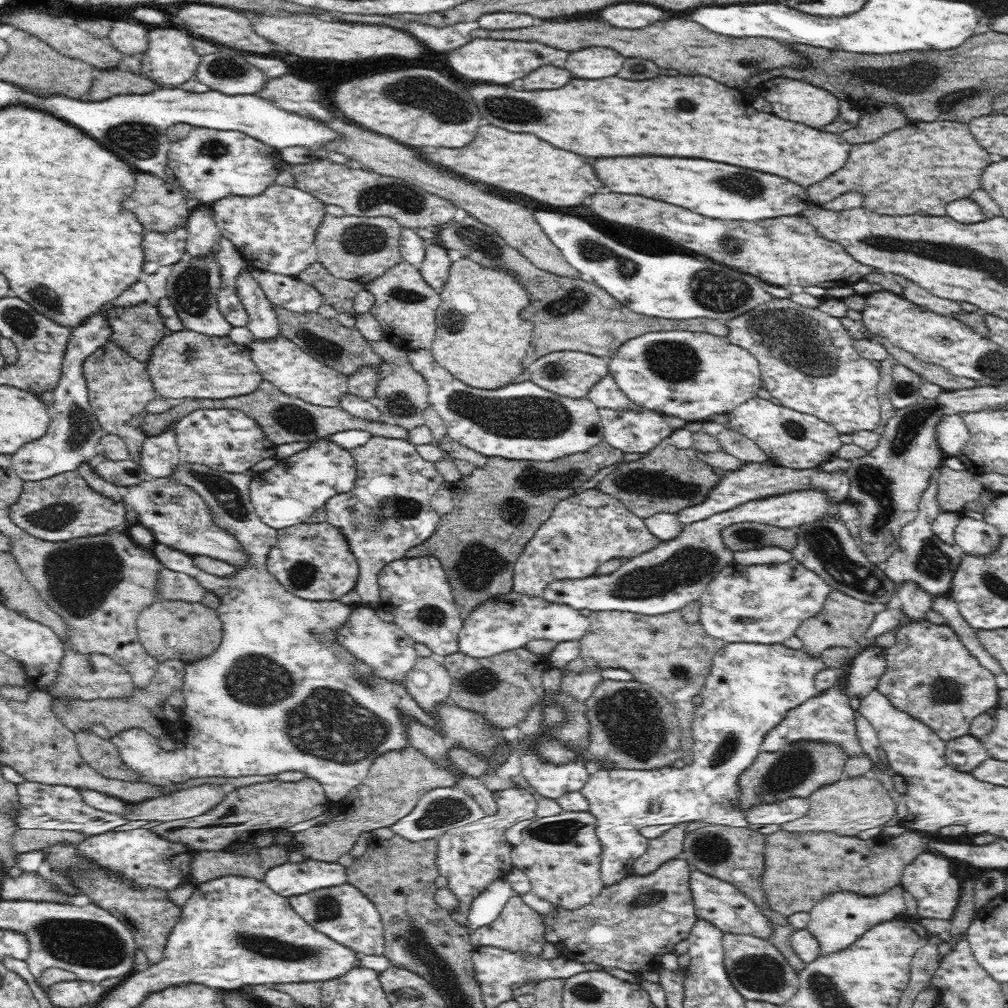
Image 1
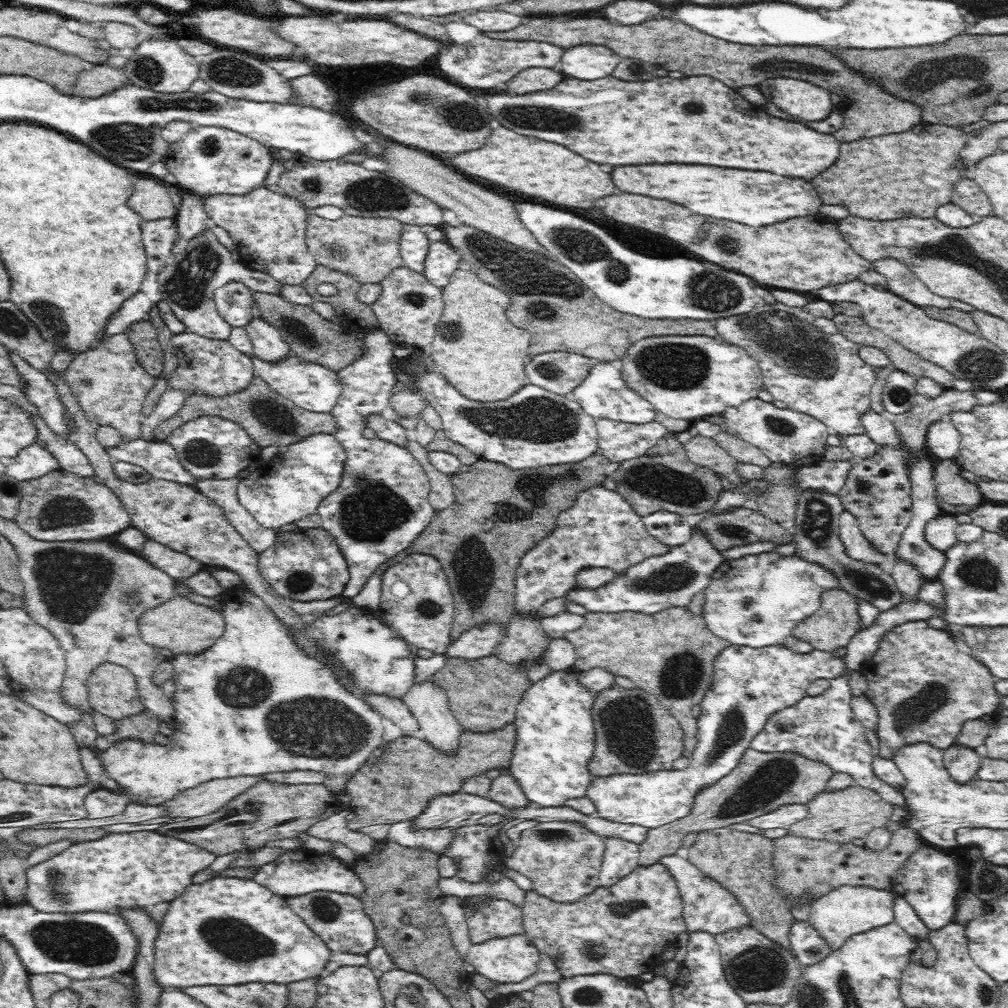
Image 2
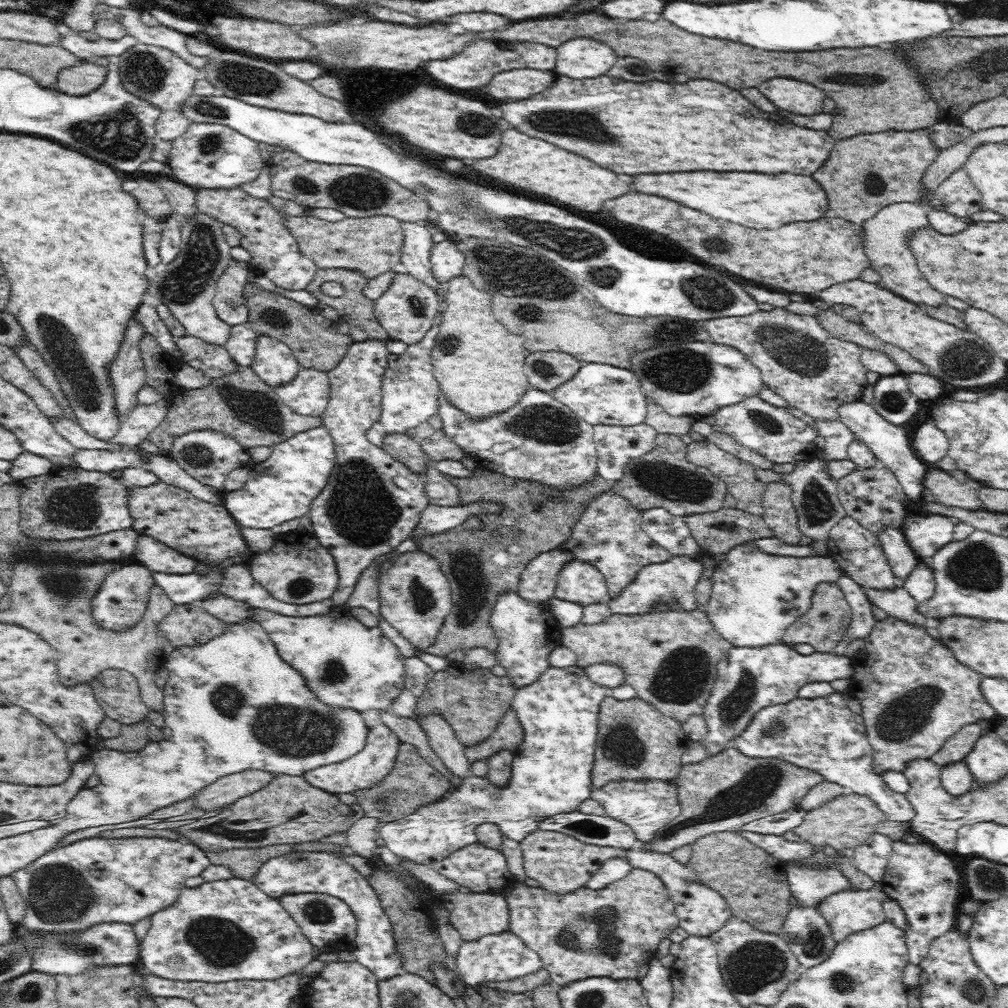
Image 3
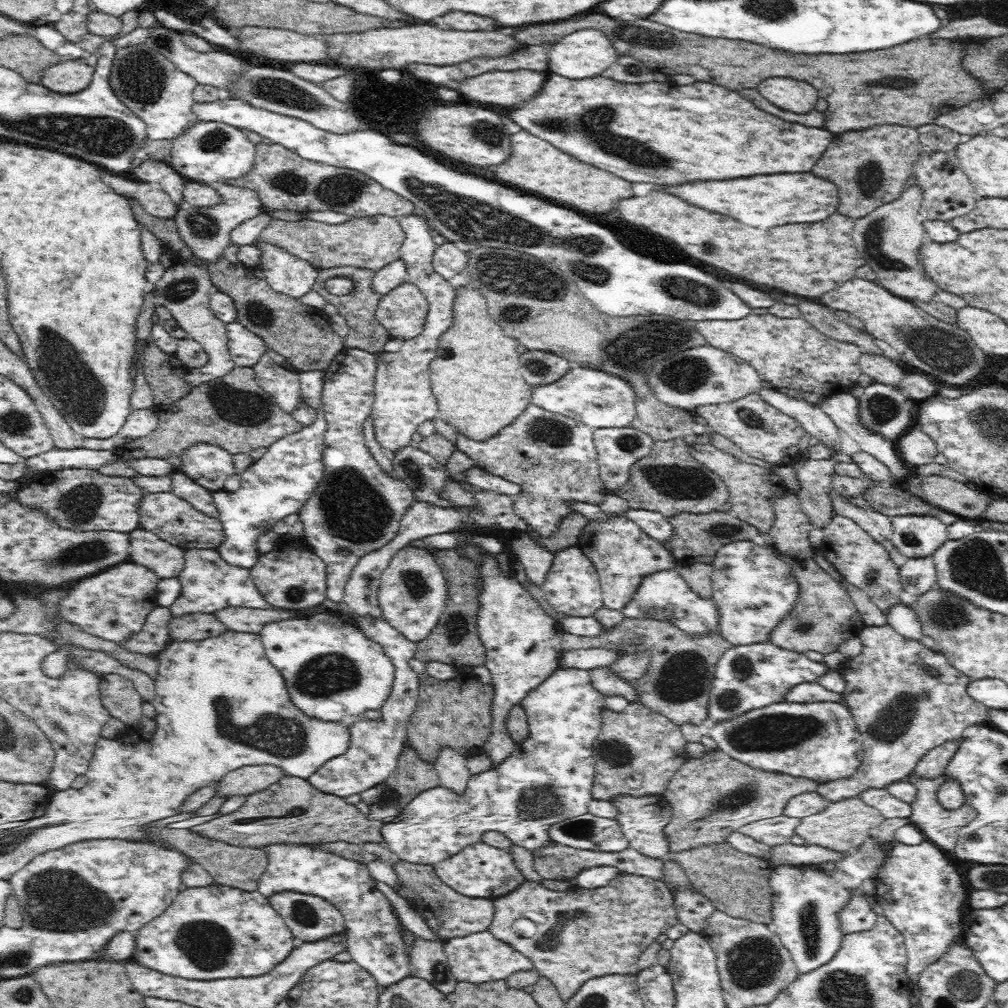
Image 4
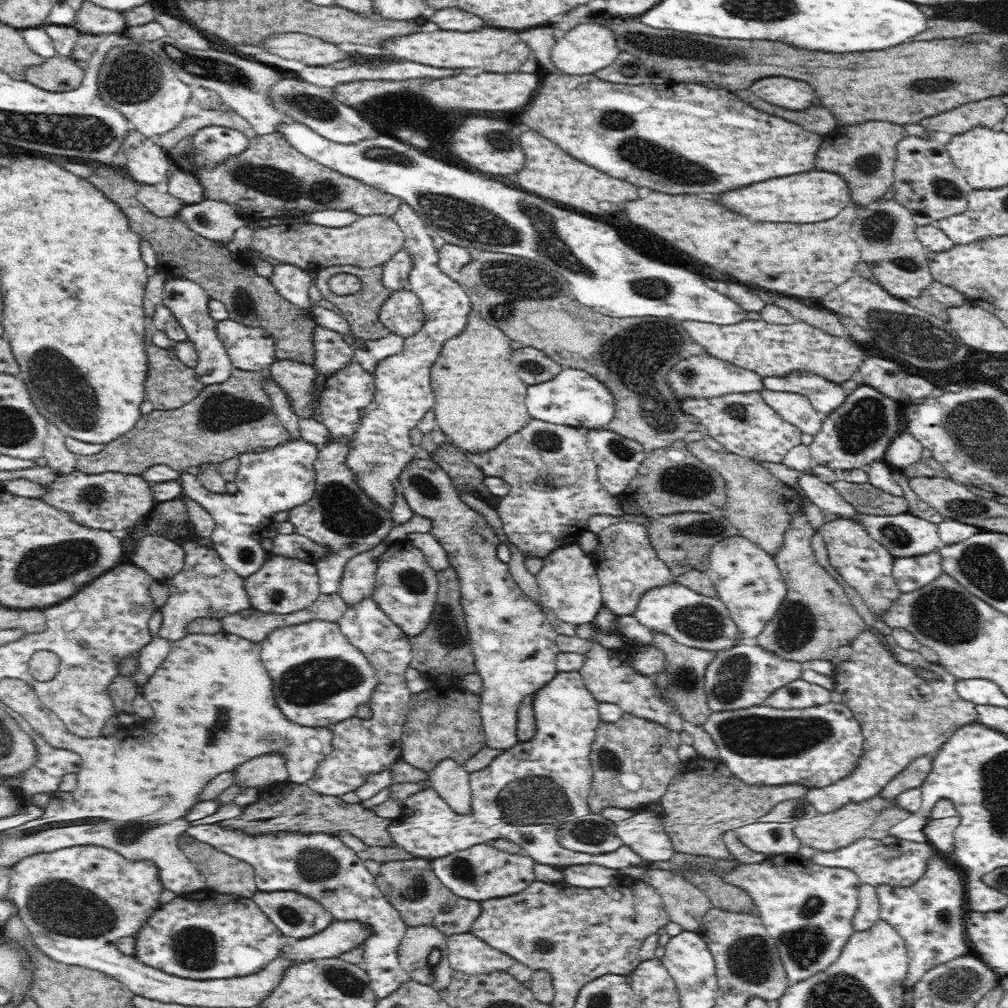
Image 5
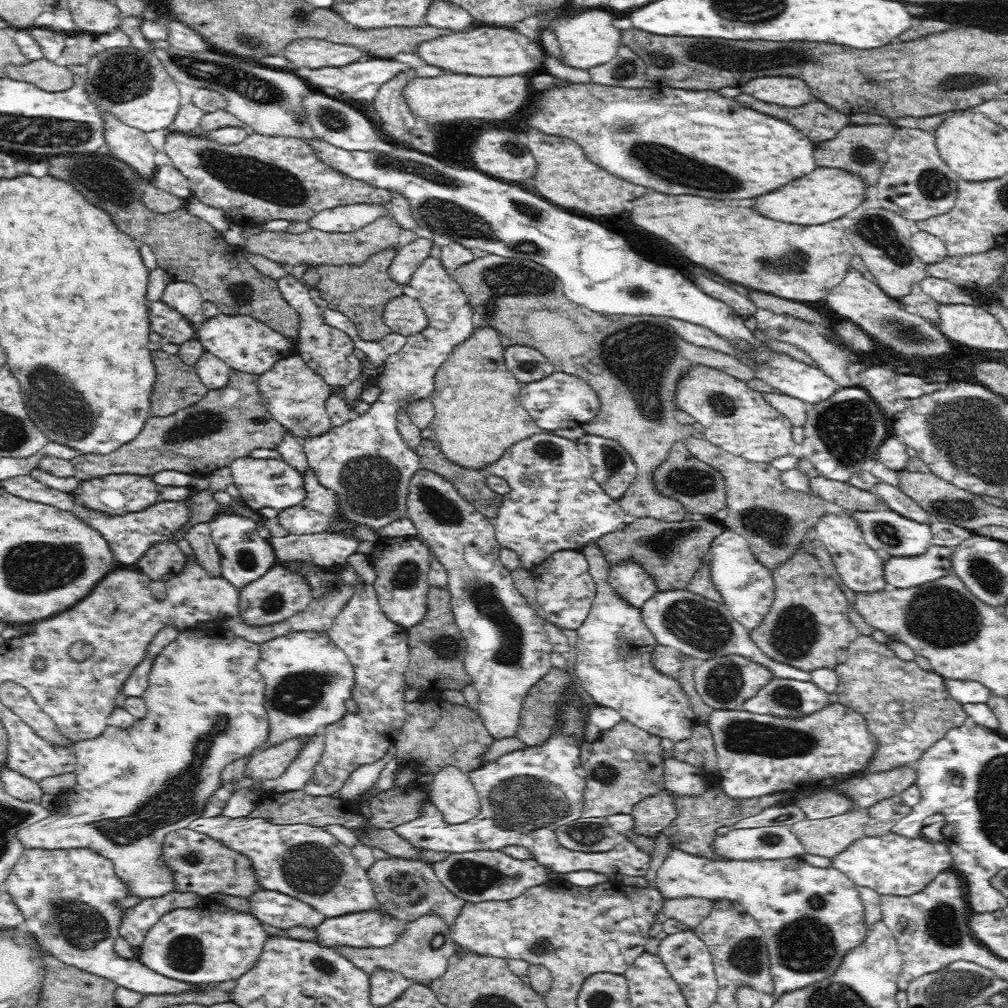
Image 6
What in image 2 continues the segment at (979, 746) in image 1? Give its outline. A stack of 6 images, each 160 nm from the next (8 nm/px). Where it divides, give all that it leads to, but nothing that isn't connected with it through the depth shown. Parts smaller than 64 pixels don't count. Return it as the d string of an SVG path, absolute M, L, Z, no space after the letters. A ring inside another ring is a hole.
M957 743L943 751L944 766L956 782L968 782L976 778L982 757L974 748L957 746Z

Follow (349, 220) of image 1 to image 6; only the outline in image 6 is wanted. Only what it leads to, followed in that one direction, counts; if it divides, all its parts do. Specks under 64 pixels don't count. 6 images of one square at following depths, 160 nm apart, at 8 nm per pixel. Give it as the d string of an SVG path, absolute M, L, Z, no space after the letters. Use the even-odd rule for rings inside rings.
M382 216L374 222L354 232L331 233L311 228L302 233L288 231L272 232L262 230L257 234L246 233L244 249L261 254L274 262L284 263L288 268L305 264L308 267L318 265L363 265L369 256L384 249L398 249L402 228L392 218Z

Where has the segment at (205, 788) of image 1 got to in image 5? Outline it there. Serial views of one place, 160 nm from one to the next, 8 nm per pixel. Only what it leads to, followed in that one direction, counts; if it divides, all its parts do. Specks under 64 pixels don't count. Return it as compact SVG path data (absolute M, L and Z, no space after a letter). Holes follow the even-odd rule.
M278 752L251 758L235 768L234 786L261 790L289 780L286 764L287 759Z

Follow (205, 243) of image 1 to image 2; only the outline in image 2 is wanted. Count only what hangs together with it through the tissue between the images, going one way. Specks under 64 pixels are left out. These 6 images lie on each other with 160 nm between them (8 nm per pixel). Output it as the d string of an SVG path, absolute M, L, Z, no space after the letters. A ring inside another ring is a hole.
M181 191L181 206L177 210L175 222L177 232L184 240L192 240L211 227L212 221L209 214L205 211L205 198L194 193Z

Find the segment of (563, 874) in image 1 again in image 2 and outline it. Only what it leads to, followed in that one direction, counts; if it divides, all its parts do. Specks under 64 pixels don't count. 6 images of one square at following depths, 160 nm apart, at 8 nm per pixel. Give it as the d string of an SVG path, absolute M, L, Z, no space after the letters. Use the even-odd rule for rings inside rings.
M549 820L540 822L530 829L524 830L515 842L514 852L504 860L504 866L518 870L520 874L532 881L532 890L540 896L555 900L557 903L568 904L579 901L596 888L600 887L599 872L603 860L605 846L603 837L588 830L582 822L566 822L566 820Z

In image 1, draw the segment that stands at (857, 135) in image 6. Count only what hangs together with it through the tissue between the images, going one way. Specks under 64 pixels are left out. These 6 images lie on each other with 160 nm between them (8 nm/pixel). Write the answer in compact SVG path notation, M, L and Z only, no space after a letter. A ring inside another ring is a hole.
M910 121L906 127L902 127L899 130L888 132L887 135L881 136L878 140L869 141L864 144L853 144L849 149L848 163L838 172L834 172L832 176L812 184L807 188L812 203L823 205L825 202L834 200L836 196L843 195L844 192L857 191L862 196L862 206L866 207L869 211L877 212L881 215L890 216L902 216L902 215L915 215L921 213L930 216L944 216L947 214L946 205L952 201L958 199L964 199L970 197L976 189L981 188L981 174L988 168L990 164L993 164L990 159L990 153L977 142L970 130L969 123L954 122L954 121L934 121L934 122L922 122L922 121Z

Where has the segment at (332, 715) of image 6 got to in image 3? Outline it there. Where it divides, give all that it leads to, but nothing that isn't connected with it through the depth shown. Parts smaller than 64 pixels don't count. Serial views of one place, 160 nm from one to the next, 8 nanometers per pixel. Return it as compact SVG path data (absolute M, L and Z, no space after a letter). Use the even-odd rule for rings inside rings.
M253 608L253 619L265 628L282 661L301 672L308 688L326 704L338 708L352 708L364 712L368 708L384 711L400 696L405 688L405 657L392 640L386 638L380 627L369 628L350 612L334 608L328 614L318 616L284 616L262 608Z

